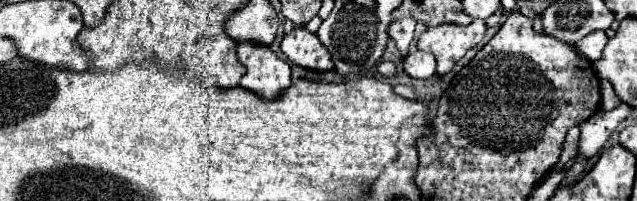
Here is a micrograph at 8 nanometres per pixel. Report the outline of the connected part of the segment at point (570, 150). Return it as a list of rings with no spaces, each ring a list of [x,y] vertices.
[[[572,126],[568,136],[566,136],[566,146],[564,146],[564,152],[562,152],[562,158],[560,158],[558,166],[556,166],[556,170],[560,170],[566,162],[576,158],[576,154],[578,154],[578,138],[580,138],[580,128]]]

